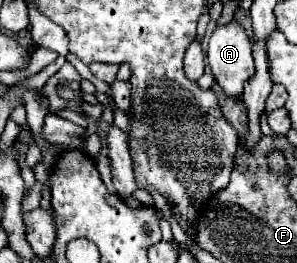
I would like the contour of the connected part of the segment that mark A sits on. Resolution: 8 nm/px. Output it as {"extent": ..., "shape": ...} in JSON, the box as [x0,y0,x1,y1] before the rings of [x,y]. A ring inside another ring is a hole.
{"extent":[206,19,254,97],"shape":[[[234,19],[226,25],[216,25],[206,57],[216,83],[230,97],[238,97],[242,85],[254,75],[250,37]]]}

